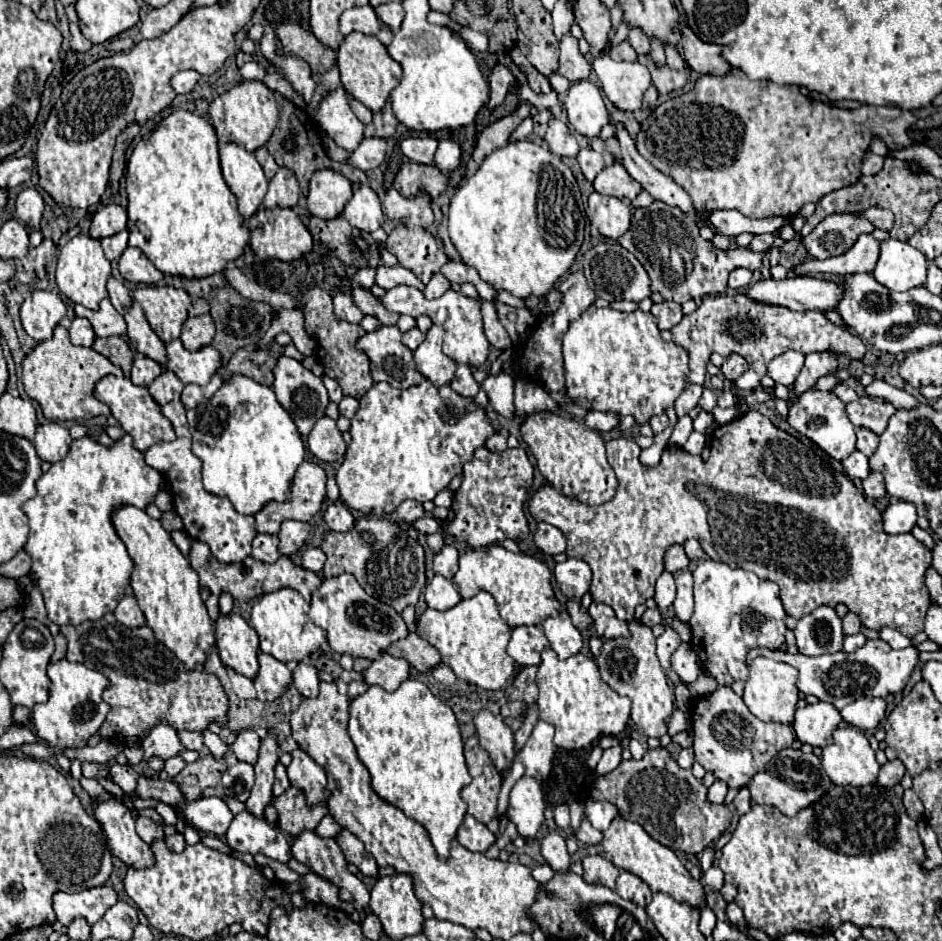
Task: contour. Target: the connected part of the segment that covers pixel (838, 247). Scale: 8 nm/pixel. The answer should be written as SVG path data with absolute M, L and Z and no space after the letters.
M831 213L807 237L803 237L803 245L811 257L829 259L849 251L861 233L871 233L873 229L875 227L865 217Z

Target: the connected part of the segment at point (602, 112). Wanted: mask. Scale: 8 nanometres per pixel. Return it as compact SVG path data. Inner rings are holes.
M589 79L571 83L565 97L565 109L569 115L569 123L577 133L585 137L597 137L601 127L609 123L609 113L603 103L601 89Z

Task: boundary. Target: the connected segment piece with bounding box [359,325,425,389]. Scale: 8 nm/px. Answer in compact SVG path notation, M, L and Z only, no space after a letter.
M383 325L375 333L367 333L365 337L361 337L359 349L363 349L371 361L373 381L385 381L397 389L409 389L409 387L415 387L425 381L425 377L419 373L419 369L415 365L413 351L401 343L401 331L395 325L391 325L391 327Z

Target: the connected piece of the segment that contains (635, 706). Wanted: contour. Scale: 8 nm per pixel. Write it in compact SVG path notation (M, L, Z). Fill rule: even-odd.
M633 619L629 623L629 631L631 637L603 641L603 649L601 655L597 657L597 665L605 683L619 695L631 699L631 721L635 723L635 727L647 737L661 737L667 731L665 719L673 711L673 691L655 655L655 637L651 629L641 619Z

